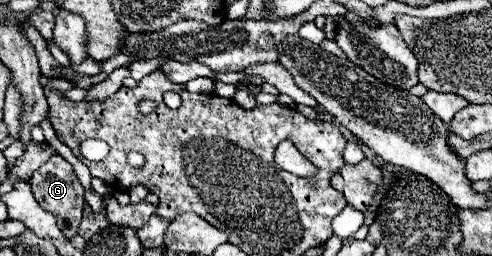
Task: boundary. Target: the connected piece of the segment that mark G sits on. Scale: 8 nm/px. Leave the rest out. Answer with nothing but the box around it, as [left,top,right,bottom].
[29,154,85,240]

